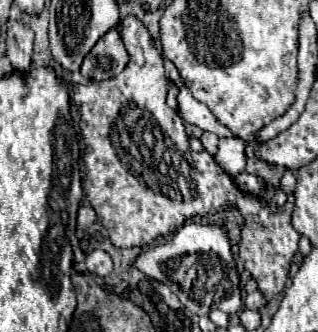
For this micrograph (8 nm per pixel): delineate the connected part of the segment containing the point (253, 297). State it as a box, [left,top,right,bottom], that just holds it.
[245,290,267,309]

